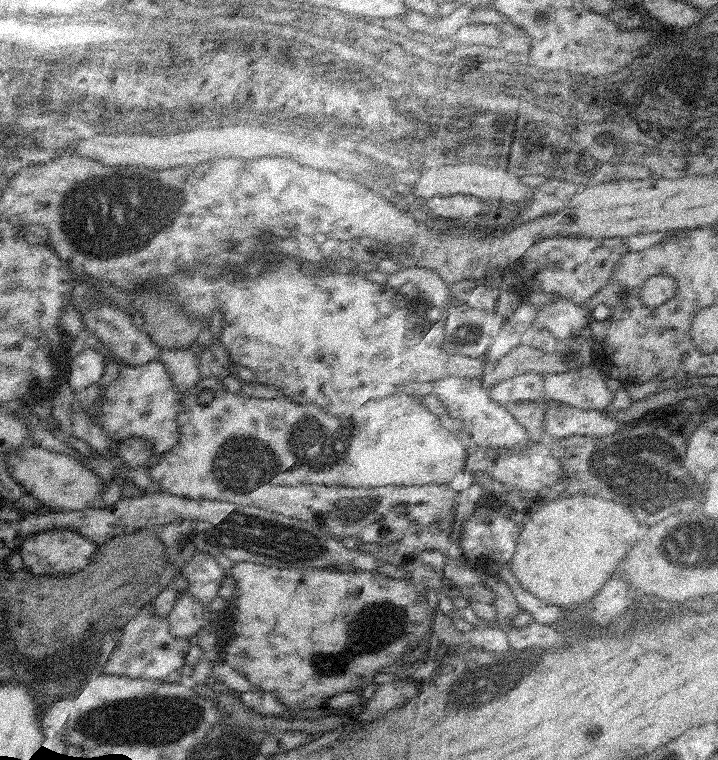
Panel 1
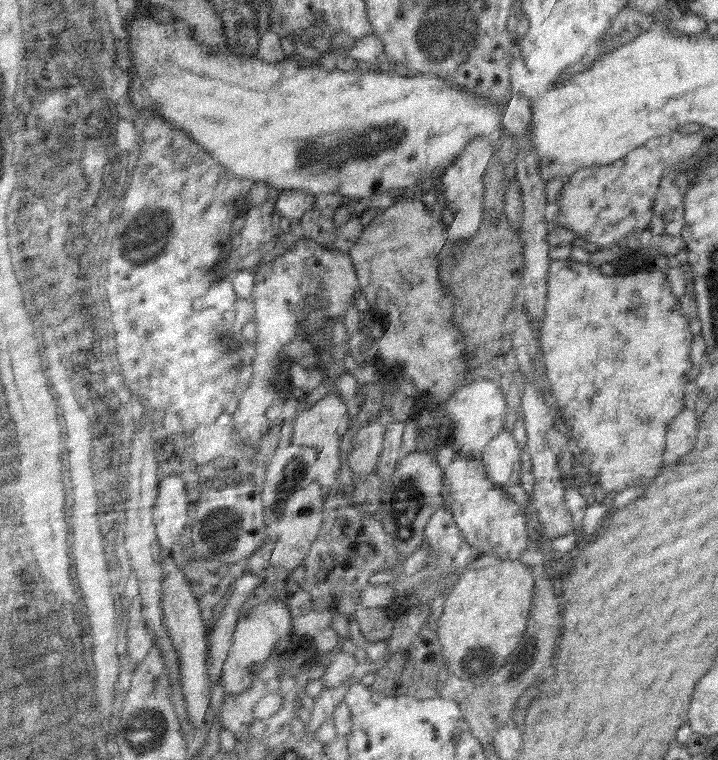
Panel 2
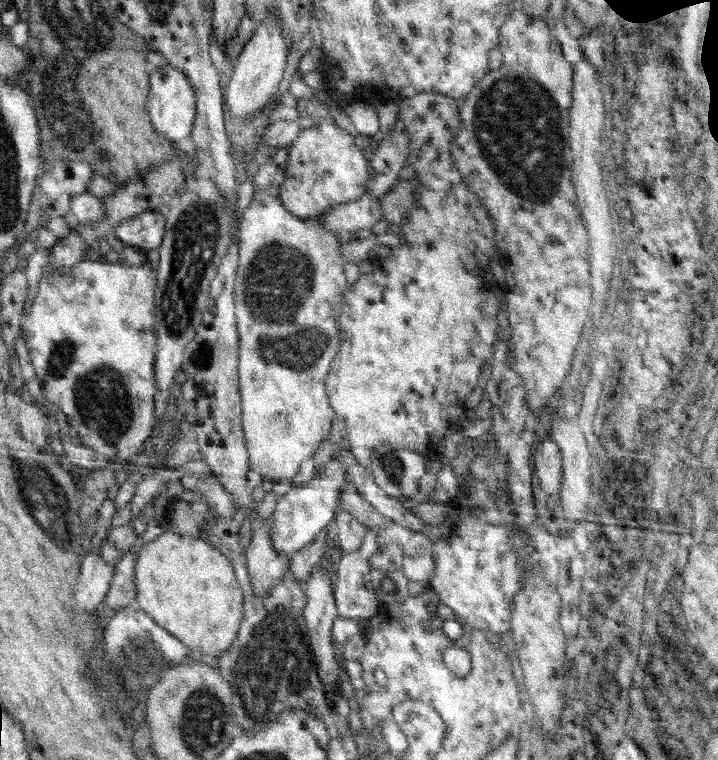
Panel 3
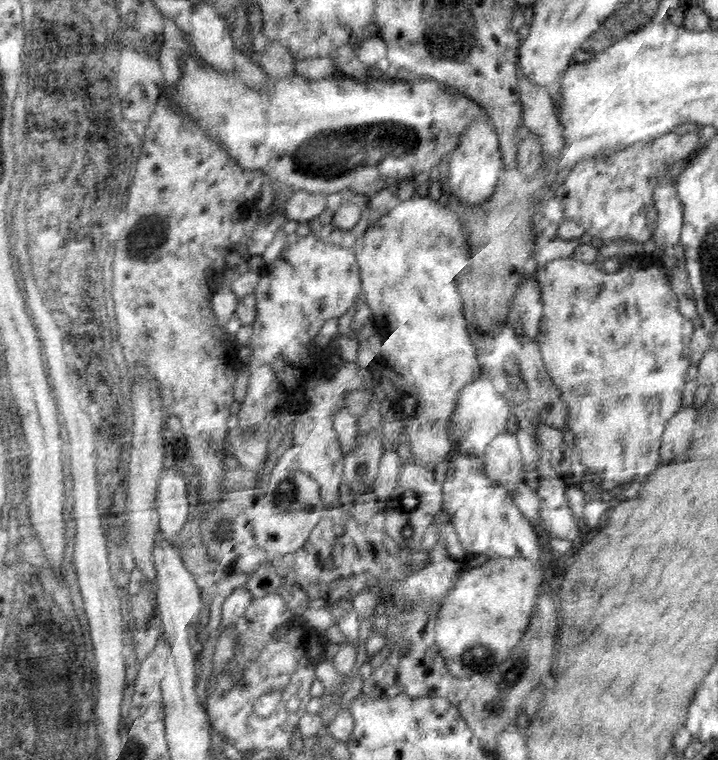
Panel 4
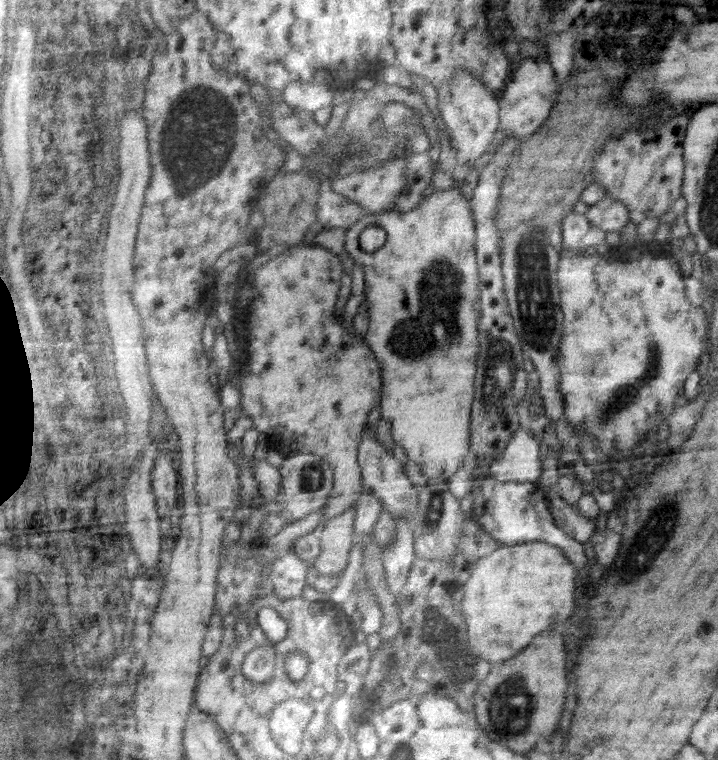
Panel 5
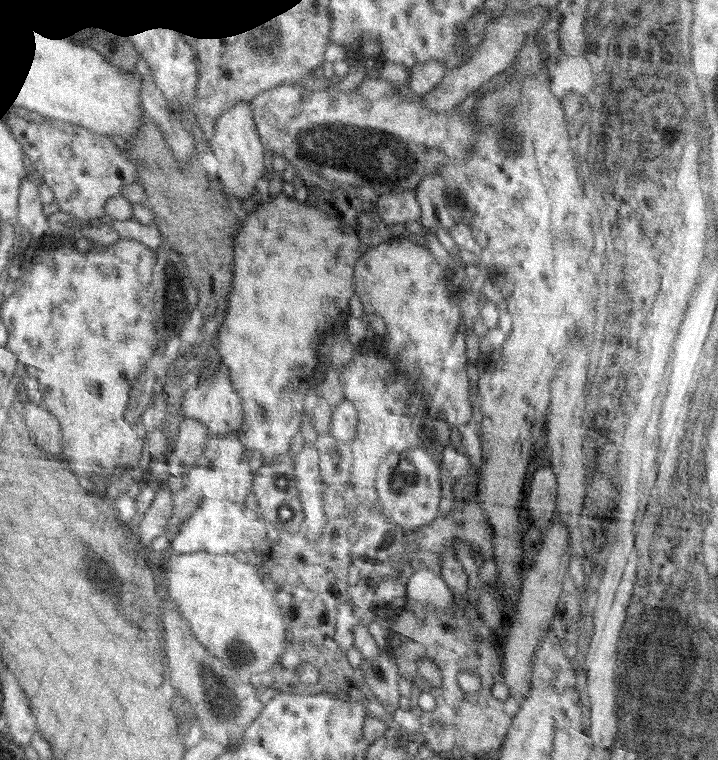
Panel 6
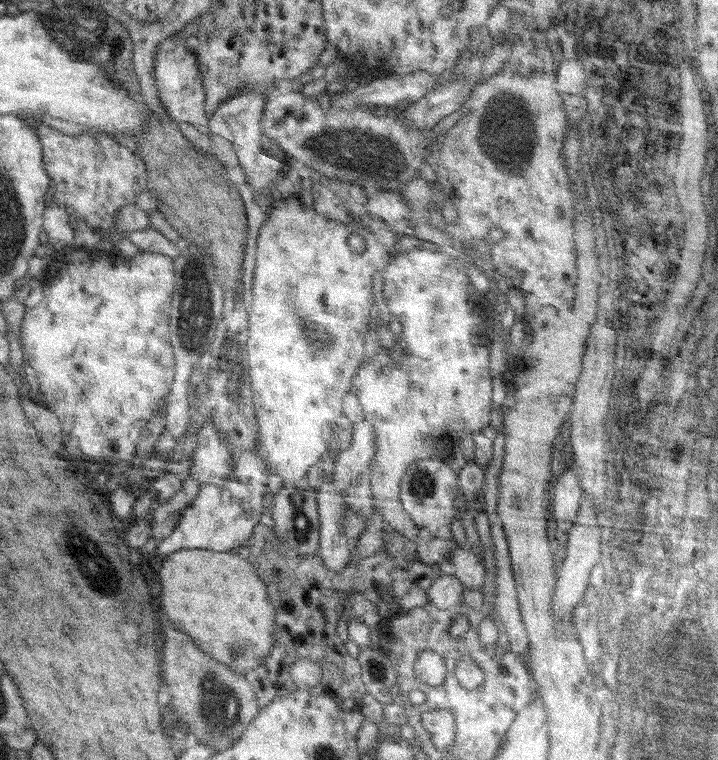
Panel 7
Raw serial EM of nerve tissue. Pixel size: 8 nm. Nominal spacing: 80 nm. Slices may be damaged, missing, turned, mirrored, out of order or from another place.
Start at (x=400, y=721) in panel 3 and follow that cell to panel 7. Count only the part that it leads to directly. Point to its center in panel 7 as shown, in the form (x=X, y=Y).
(x=440, y=724)

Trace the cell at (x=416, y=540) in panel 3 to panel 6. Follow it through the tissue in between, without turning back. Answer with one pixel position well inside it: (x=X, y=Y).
(x=427, y=588)

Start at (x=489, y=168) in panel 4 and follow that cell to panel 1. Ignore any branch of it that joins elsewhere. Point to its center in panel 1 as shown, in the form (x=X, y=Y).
(x=64, y=484)

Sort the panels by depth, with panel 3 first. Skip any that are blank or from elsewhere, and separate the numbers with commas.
3, 1, 5, 7, 6, 4, 2

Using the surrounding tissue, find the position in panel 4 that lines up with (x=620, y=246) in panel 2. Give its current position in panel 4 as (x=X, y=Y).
(x=618, y=244)

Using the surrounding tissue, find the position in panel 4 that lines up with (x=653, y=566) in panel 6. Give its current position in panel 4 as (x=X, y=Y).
(x=60, y=562)

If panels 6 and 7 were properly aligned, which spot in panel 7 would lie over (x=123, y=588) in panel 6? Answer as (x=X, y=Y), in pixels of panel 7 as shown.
(x=122, y=586)

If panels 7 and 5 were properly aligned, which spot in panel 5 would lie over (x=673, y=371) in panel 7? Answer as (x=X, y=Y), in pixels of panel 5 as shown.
(x=55, y=366)

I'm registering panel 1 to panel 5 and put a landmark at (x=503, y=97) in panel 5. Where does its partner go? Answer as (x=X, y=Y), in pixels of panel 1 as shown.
(x=56, y=516)

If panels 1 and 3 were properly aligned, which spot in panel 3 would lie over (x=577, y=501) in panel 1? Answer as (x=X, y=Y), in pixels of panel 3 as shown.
(x=241, y=596)

